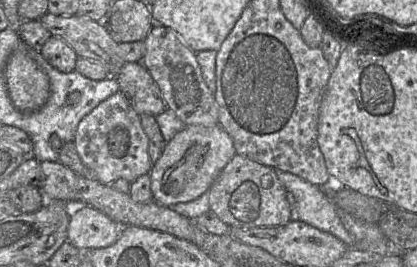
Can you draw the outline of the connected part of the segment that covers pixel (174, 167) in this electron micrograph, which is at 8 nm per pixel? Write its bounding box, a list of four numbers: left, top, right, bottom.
[150,124,235,207]

